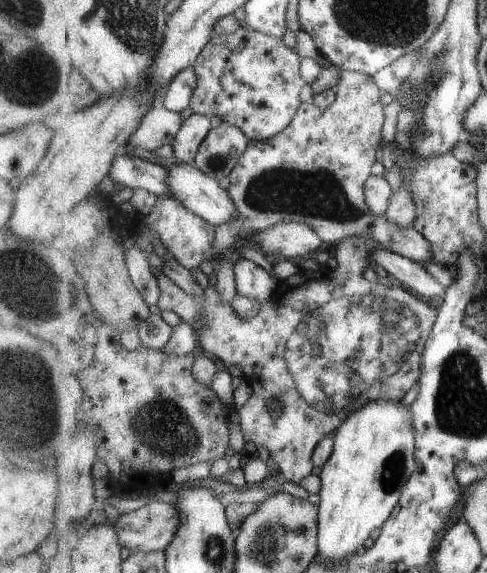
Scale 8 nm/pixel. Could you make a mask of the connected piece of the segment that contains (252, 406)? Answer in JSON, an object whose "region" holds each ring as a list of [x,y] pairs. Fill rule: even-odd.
{"region":[[[356,234],[355,236],[343,238],[335,243],[336,249],[334,258],[337,263],[336,269],[332,270],[324,266],[314,272],[301,270],[298,275],[291,278],[291,280],[281,281],[276,294],[271,300],[264,303],[263,309],[253,319],[240,318],[240,315],[236,313],[231,303],[221,301],[220,293],[214,285],[210,285],[205,290],[205,295],[202,298],[199,296],[190,296],[183,291],[182,286],[178,286],[170,277],[167,277],[166,274],[158,273],[161,299],[157,306],[160,311],[172,311],[176,313],[180,319],[190,323],[194,329],[200,331],[199,340],[202,352],[217,359],[225,368],[232,364],[238,365],[244,371],[244,377],[248,380],[251,379],[249,383],[253,392],[248,401],[238,410],[240,417],[239,425],[243,432],[244,440],[245,442],[252,442],[256,447],[266,448],[272,460],[274,460],[279,467],[279,475],[288,482],[299,485],[304,479],[312,474],[312,469],[315,467],[312,464],[312,459],[316,447],[319,446],[320,441],[324,439],[325,436],[335,434],[353,412],[362,409],[362,407],[365,407],[368,403],[379,400],[399,403],[404,399],[404,395],[414,387],[414,383],[418,383],[419,381],[424,349],[429,339],[429,334],[439,317],[439,311],[438,309],[432,309],[428,303],[420,301],[418,297],[414,297],[405,287],[385,287],[377,282],[369,283],[362,277],[362,275],[364,275],[364,270],[370,266],[368,263],[370,251],[374,248],[378,249],[378,247],[381,247],[381,245],[368,234]],[[273,398],[275,400],[280,400],[284,406],[283,413],[278,418],[271,416],[271,412],[269,411],[269,404],[267,402]]]}

